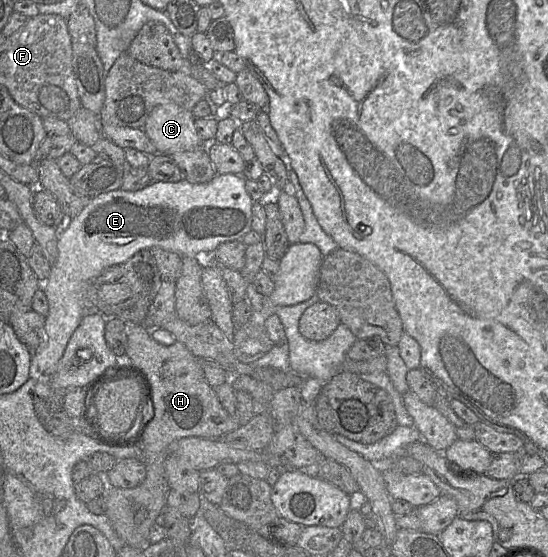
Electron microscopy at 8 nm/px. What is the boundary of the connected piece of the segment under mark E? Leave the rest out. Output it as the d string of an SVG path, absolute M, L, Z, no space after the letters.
M217 174L210 182L203 184L191 183L186 179L178 182L153 181L138 191L120 188L91 199L64 230L59 230L58 256L42 284L49 310L45 316L45 340L32 351L34 371L45 378L56 372L67 343L84 316L86 289L91 282L96 282L106 267L123 264L136 252L152 247L172 251L183 257L204 258L224 242L241 240L252 230L253 200L245 189L245 183L246 179L242 175Z

